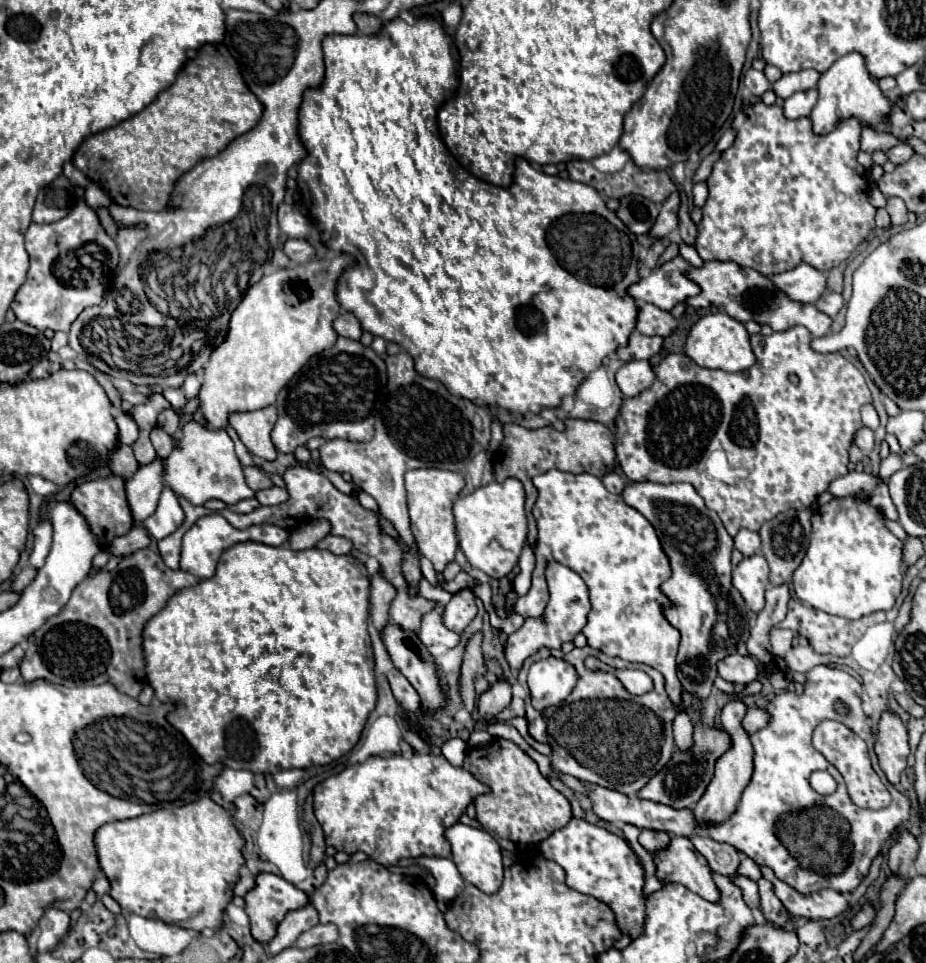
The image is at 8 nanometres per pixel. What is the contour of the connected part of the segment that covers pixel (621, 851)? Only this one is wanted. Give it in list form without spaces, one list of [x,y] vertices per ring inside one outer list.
[[[572,817],[566,827],[554,831],[538,847],[542,857],[556,861],[566,871],[568,887],[592,895],[612,909],[616,925],[624,935],[636,939],[644,933],[644,921],[646,921],[644,867],[640,865],[636,853],[632,851],[632,847],[624,837],[591,824],[585,819]]]

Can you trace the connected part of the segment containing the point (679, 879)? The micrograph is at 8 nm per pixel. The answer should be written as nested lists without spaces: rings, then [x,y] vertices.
[[[672,837],[670,847],[654,855],[654,859],[658,879],[666,883],[682,883],[706,901],[720,901],[720,889],[716,889],[712,869],[708,869],[708,861],[704,861],[704,855],[694,849],[688,837]]]

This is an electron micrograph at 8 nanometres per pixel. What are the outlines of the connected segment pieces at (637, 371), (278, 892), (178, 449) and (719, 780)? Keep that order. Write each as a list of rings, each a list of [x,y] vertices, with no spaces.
[[[630,361],[624,363],[616,373],[616,383],[624,397],[636,397],[648,389],[654,381],[654,371],[648,361]]]
[[[258,873],[256,875],[256,885],[254,889],[250,889],[244,895],[244,911],[250,917],[250,927],[252,927],[252,935],[254,939],[258,939],[260,943],[270,941],[276,935],[276,927],[278,923],[284,919],[284,915],[292,909],[302,909],[304,905],[308,905],[308,895],[300,889],[296,889],[292,883],[288,883],[286,879],[282,879],[280,875],[274,873]]]
[[[191,420],[181,431],[182,436],[176,439],[176,445],[168,457],[158,457],[148,465],[140,465],[138,471],[126,481],[126,497],[136,521],[144,521],[156,511],[156,503],[164,487],[170,487],[192,505],[204,505],[208,499],[220,499],[226,505],[232,505],[240,499],[254,497],[254,491],[244,481],[242,463],[236,457],[234,441],[224,429],[211,431]]]
[[[730,701],[722,709],[722,727],[732,737],[732,749],[718,759],[714,779],[710,781],[702,799],[692,809],[698,825],[722,825],[724,821],[728,821],[728,817],[732,817],[732,813],[736,811],[736,805],[740,803],[742,791],[748,787],[748,781],[752,779],[752,745],[750,745],[748,733],[742,729],[744,713],[746,713],[746,705],[742,701]]]

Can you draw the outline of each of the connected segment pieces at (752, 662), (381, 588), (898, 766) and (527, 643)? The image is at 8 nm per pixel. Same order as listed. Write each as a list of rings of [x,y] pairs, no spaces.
[[[738,653],[728,655],[718,661],[718,675],[730,683],[750,683],[758,675],[758,661],[752,657],[742,657]]]
[[[376,573],[372,579],[370,603],[372,603],[372,611],[374,611],[374,625],[378,631],[382,631],[384,625],[390,621],[388,607],[390,607],[390,601],[394,599],[394,595],[396,595],[396,589],[380,573]]]
[[[886,709],[878,721],[874,751],[888,781],[892,785],[898,785],[900,775],[906,769],[906,757],[910,753],[910,745],[908,745],[906,723],[892,709]]]
[[[554,561],[554,563],[548,563],[546,579],[548,579],[548,587],[550,587],[550,601],[548,601],[546,611],[544,611],[544,621],[528,617],[524,621],[524,625],[516,633],[508,635],[508,639],[506,639],[504,655],[506,655],[508,665],[514,671],[518,671],[522,667],[526,657],[530,657],[532,653],[536,653],[542,647],[560,649],[560,645],[564,641],[572,641],[582,631],[582,627],[586,625],[590,601],[588,601],[588,587],[582,581],[582,577],[578,573],[574,573],[572,569]]]

